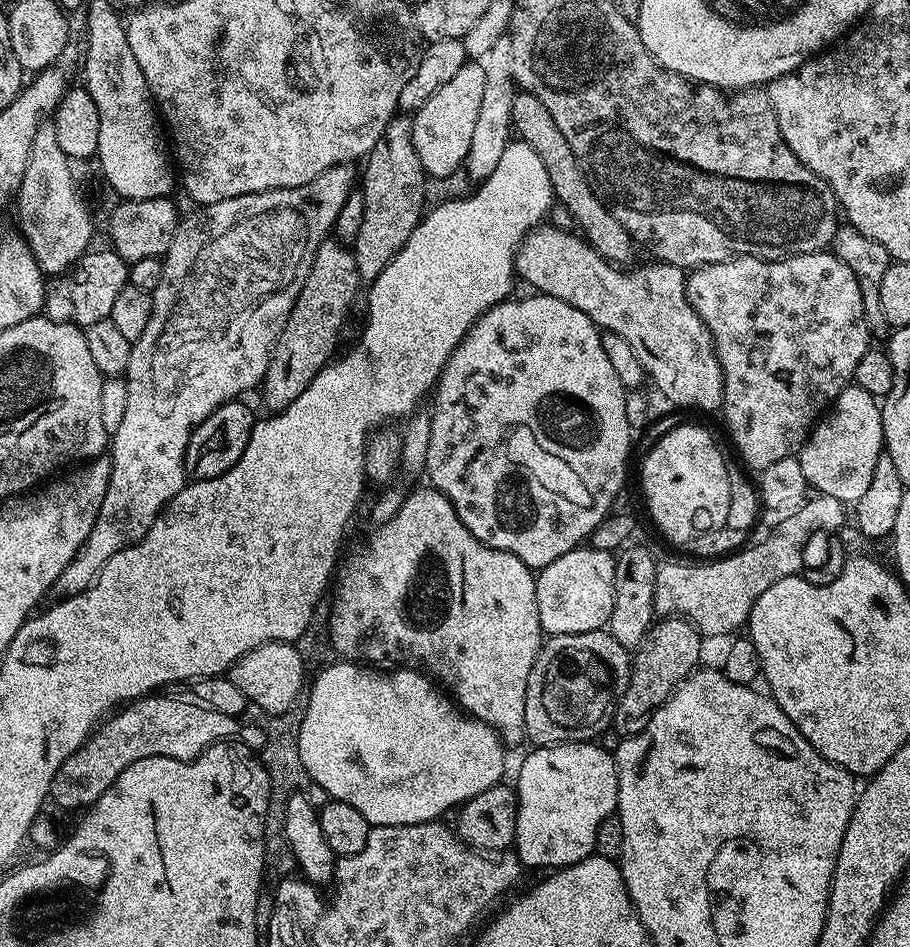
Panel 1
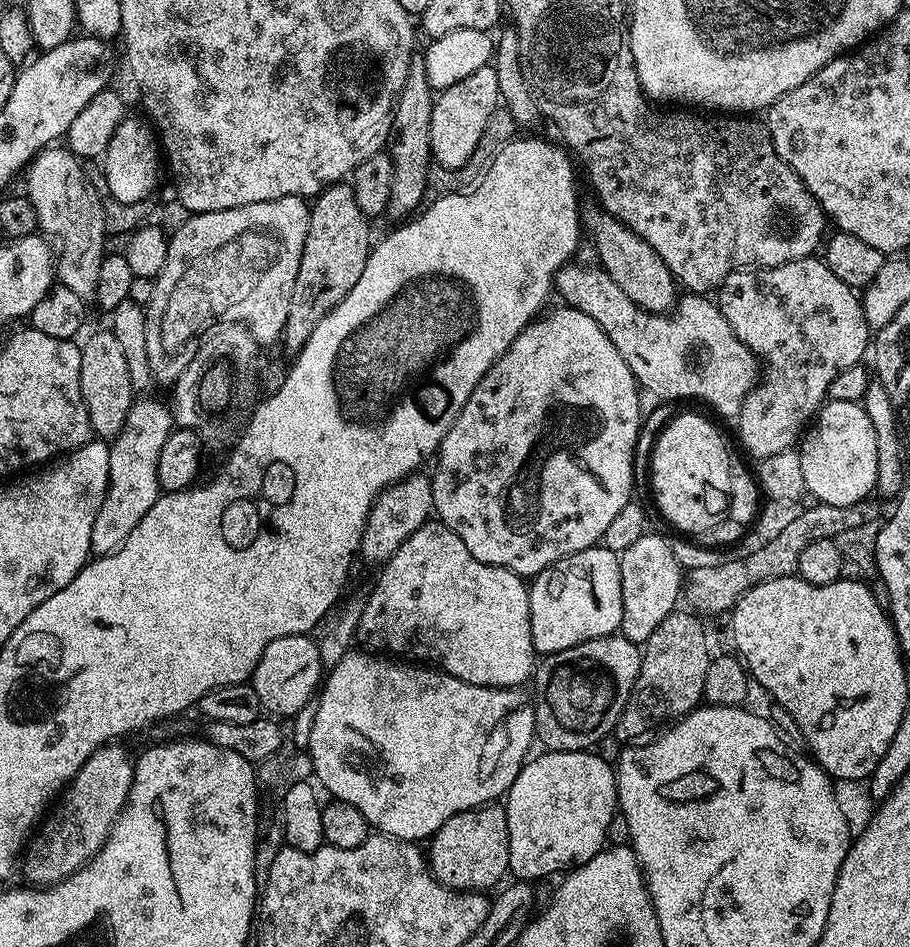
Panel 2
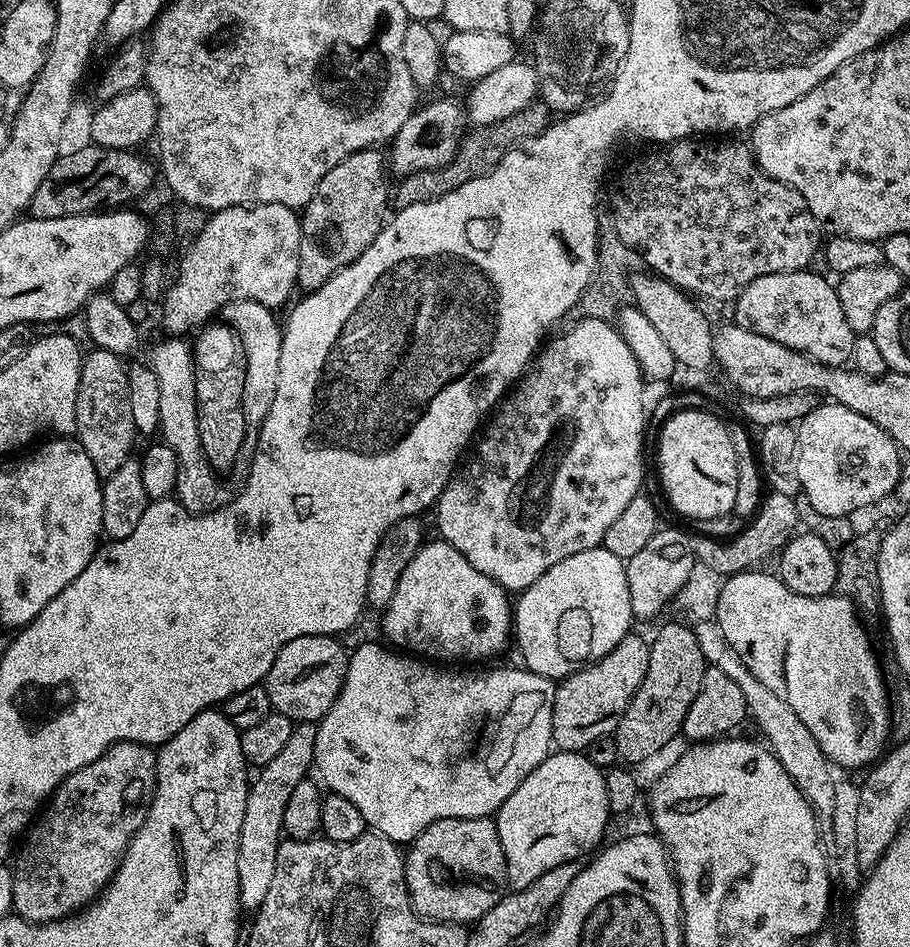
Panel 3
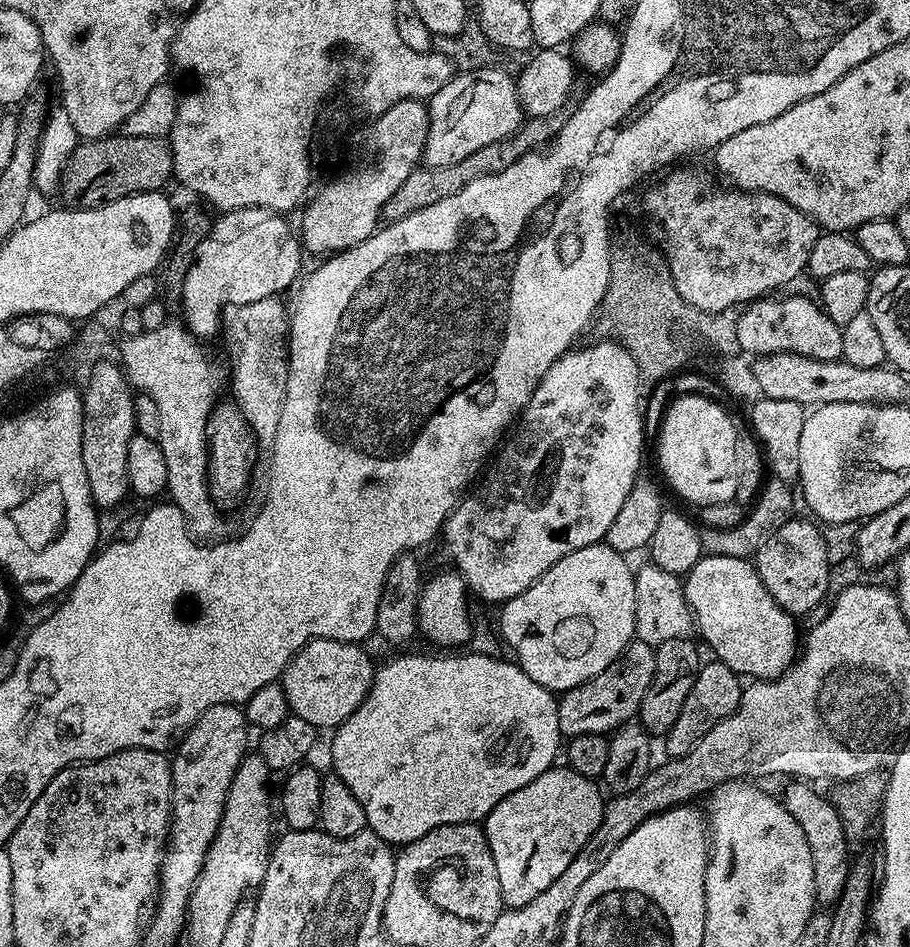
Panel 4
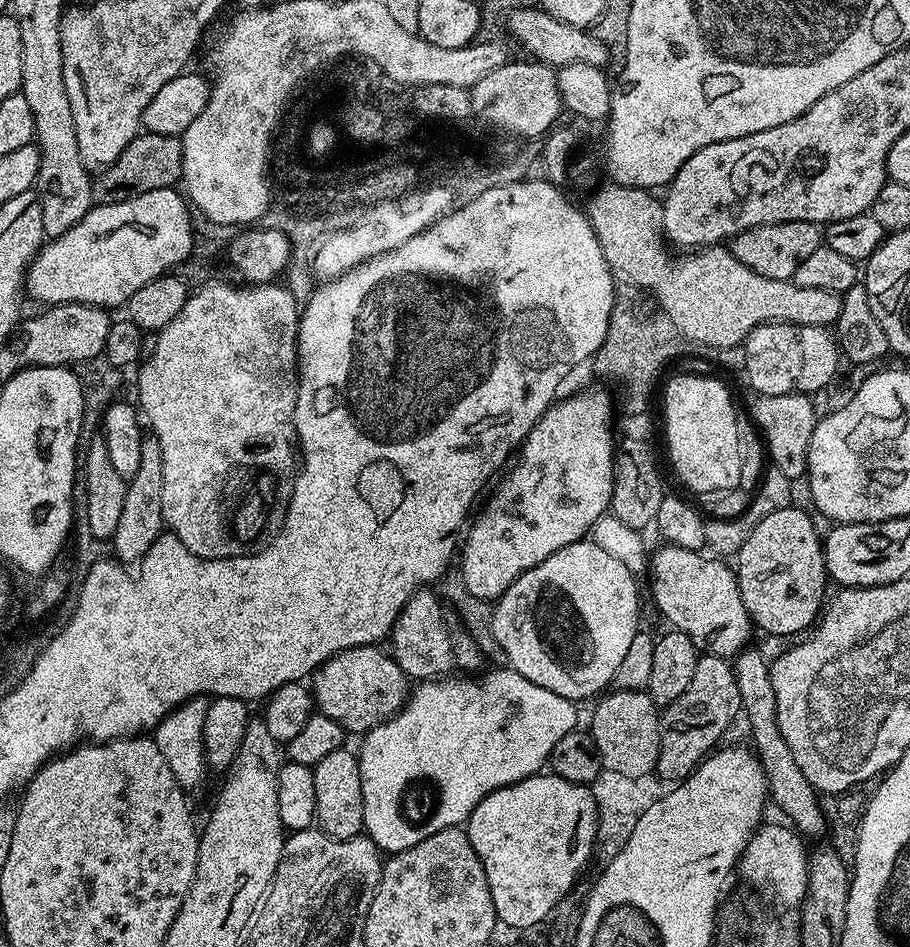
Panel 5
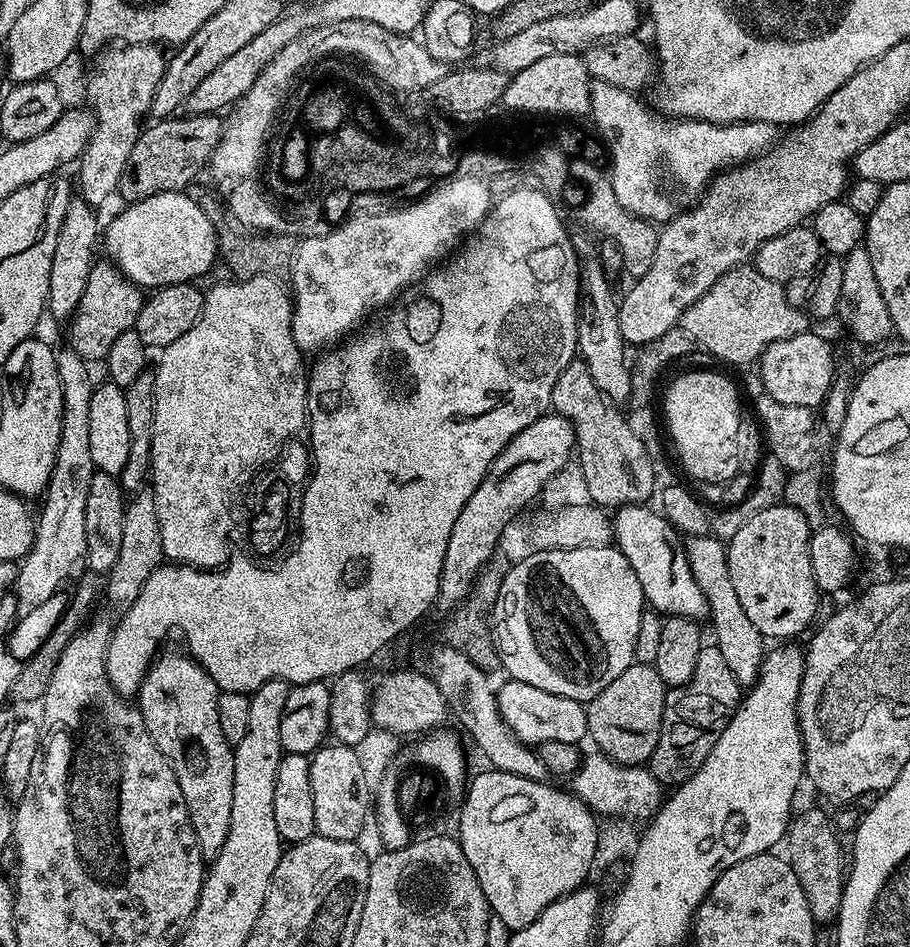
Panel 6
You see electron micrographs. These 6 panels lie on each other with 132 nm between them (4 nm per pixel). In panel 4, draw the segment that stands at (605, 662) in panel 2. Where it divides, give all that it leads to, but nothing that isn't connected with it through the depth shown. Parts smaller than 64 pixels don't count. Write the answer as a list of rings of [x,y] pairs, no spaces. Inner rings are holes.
[[[638,639],[625,646],[623,654],[610,662],[602,674],[574,686],[558,700],[558,726],[565,737],[584,734],[612,734],[621,725],[626,725],[639,713],[642,698],[650,690],[656,665],[655,647]]]

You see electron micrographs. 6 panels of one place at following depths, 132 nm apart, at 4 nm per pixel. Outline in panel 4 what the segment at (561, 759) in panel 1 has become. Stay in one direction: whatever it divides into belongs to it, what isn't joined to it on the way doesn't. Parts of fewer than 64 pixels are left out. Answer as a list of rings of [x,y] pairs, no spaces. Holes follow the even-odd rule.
[[[553,766],[547,772],[542,773],[534,782],[522,786],[522,790],[514,790],[498,806],[494,806],[492,813],[483,821],[482,827],[490,854],[494,854],[494,866],[498,866],[498,882],[502,890],[502,898],[509,908],[526,906],[528,902],[534,902],[542,890],[548,889],[561,874],[565,873],[566,866],[573,862],[591,835],[598,830],[603,820],[605,797],[600,797],[596,789],[597,781],[588,779],[580,773],[576,773],[569,766]]]

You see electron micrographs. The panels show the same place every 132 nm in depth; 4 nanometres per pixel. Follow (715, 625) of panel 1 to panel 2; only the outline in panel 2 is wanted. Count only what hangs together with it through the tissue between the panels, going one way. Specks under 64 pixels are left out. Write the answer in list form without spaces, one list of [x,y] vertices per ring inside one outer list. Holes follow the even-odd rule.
[[[869,498],[854,502],[850,506],[830,506],[817,502],[812,509],[801,507],[798,518],[794,518],[794,522],[790,522],[790,526],[786,526],[783,534],[774,539],[772,543],[762,546],[762,550],[756,551],[750,558],[738,558],[737,560],[728,558],[718,566],[691,569],[686,576],[687,597],[689,594],[693,602],[701,608],[701,610],[699,609],[701,613],[727,613],[740,601],[742,594],[746,594],[746,590],[767,580],[793,575],[796,572],[802,550],[806,550],[806,546],[810,546],[810,542],[837,538],[843,531],[879,521],[881,519],[880,508],[875,502],[877,503],[875,499]]]

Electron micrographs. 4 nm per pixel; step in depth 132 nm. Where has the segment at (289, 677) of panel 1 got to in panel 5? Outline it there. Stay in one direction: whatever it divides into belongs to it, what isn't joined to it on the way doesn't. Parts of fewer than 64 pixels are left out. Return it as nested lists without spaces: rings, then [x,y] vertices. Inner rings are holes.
[[[367,644],[342,650],[317,668],[310,680],[310,691],[319,715],[334,718],[345,733],[363,734],[395,716],[408,701],[410,681],[383,647]]]

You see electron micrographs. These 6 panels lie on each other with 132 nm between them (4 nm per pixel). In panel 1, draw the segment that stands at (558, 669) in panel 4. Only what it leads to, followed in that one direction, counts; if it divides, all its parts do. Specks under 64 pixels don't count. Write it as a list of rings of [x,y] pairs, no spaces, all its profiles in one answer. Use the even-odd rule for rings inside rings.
[[[581,546],[562,554],[562,558],[539,569],[536,576],[536,601],[538,602],[538,618],[541,629],[548,636],[601,631],[607,625],[610,610],[614,610],[615,565],[613,553],[603,552],[591,546]]]

